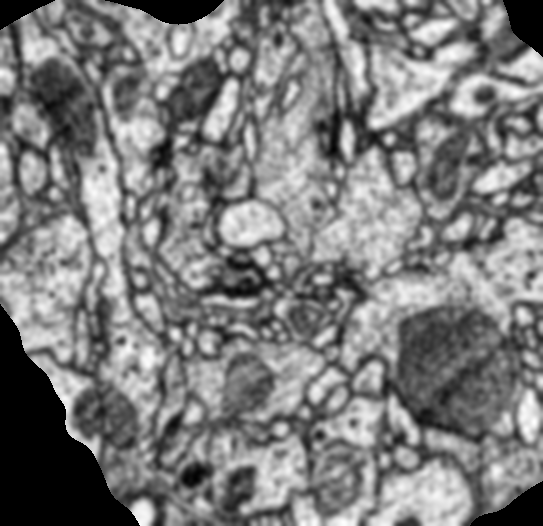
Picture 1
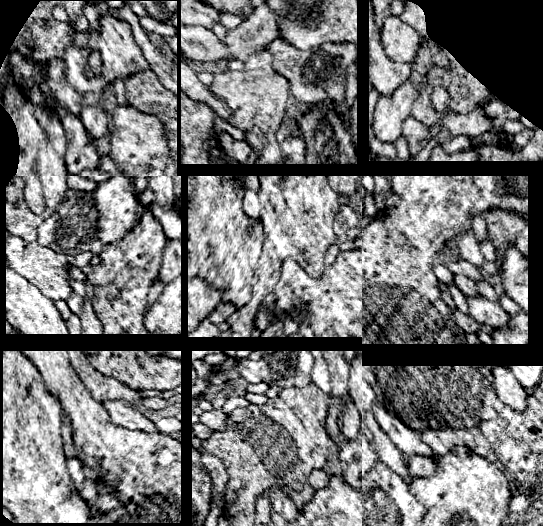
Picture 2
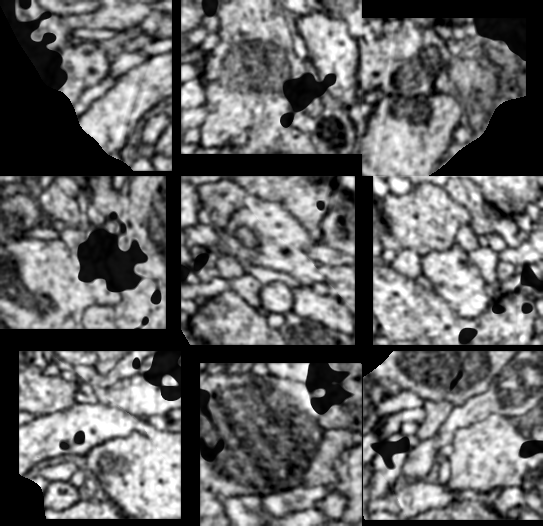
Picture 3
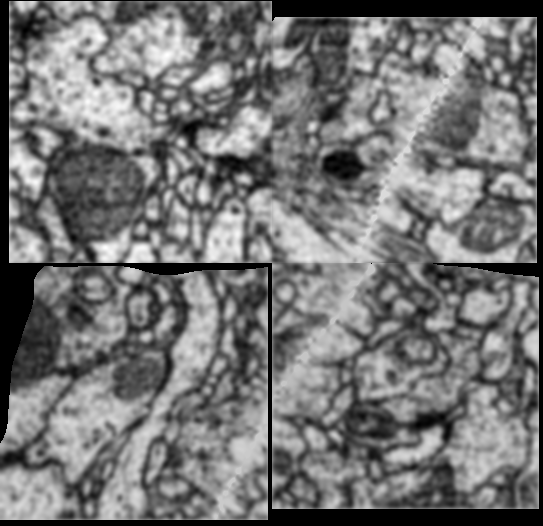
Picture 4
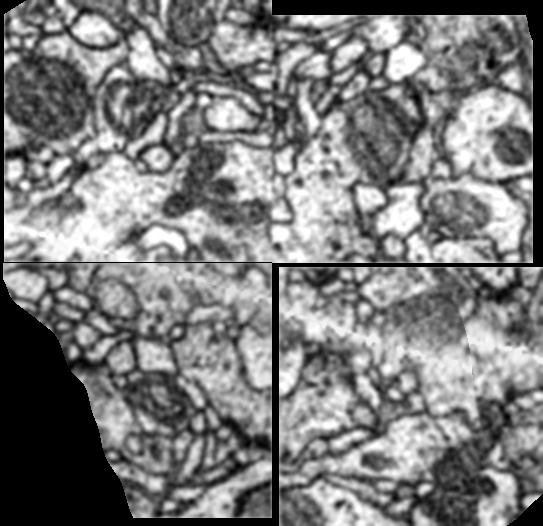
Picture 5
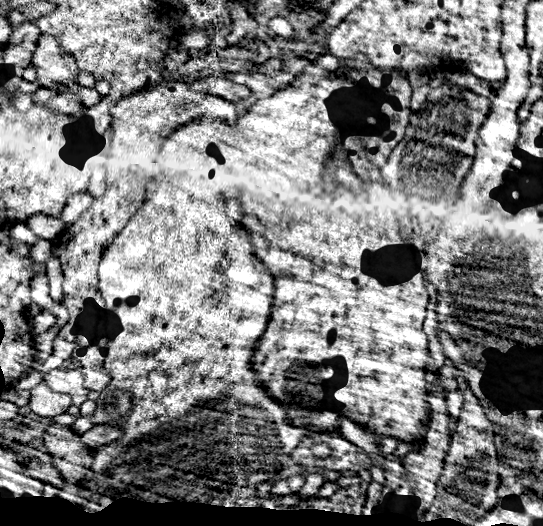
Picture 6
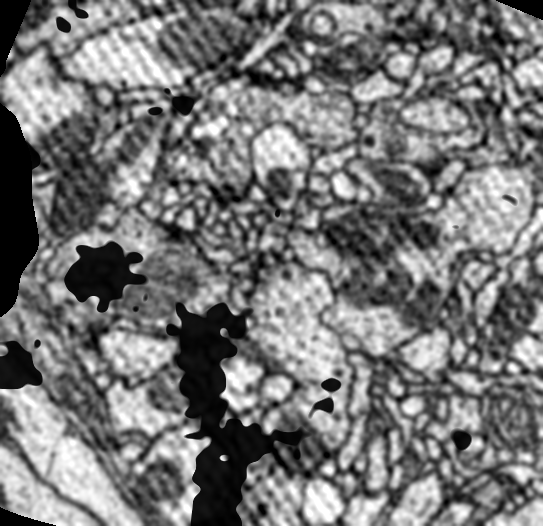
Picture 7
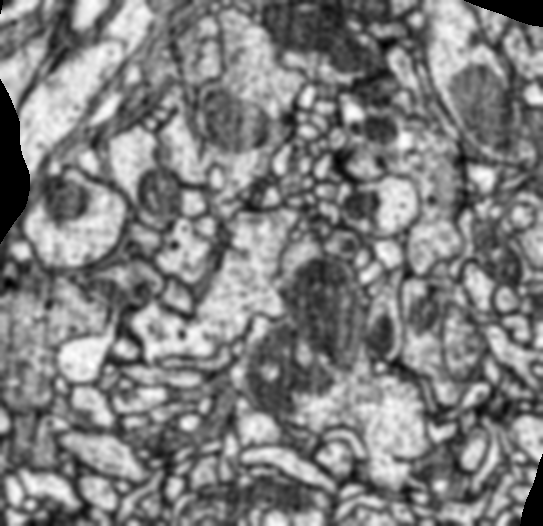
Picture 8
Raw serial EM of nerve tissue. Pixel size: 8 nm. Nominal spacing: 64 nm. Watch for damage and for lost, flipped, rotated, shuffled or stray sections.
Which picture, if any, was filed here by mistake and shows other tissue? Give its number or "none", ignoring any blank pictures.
6

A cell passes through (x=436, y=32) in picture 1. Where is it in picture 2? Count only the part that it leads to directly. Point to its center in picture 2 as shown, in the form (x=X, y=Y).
(x=258, y=29)

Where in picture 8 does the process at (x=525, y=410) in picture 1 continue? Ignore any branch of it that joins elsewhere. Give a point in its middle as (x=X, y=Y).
(x=80, y=360)

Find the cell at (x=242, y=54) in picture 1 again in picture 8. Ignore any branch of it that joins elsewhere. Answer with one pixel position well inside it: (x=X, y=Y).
(x=505, y=301)

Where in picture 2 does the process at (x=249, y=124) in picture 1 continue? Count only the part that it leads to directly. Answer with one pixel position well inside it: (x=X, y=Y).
(x=174, y=226)

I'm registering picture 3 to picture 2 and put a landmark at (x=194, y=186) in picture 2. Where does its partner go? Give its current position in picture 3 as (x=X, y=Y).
(x=334, y=227)

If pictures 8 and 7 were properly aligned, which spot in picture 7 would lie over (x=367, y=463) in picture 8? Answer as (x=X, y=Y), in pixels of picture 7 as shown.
(x=493, y=244)

